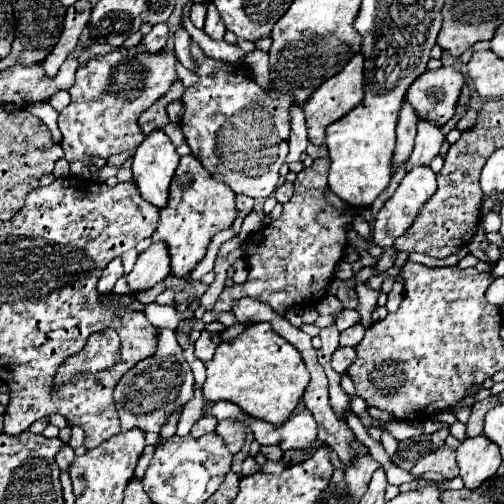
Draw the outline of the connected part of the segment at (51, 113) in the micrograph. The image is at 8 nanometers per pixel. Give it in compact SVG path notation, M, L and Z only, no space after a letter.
M38 102L26 108L28 112L40 118L43 123L47 125L52 135L52 142L60 144L62 141L62 134L58 128L57 120L58 113L48 104L48 102Z

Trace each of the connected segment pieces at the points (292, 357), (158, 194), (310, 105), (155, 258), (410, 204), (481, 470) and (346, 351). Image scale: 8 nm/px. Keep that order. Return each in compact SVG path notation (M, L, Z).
M268 322L246 328L230 342L220 342L214 358L206 362L206 372L204 398L208 402L228 400L240 406L248 416L276 426L290 418L310 380L300 352L278 336Z
M154 130L138 146L132 172L134 182L144 200L164 208L168 204L170 180L178 168L180 156L176 154L174 144L162 130Z
M362 54L354 56L354 60L350 60L346 64L346 68L342 68L342 72L338 72L336 76L332 76L330 80L326 80L326 84L318 86L312 96L306 100L306 104L302 106L304 116L306 116L306 128L308 128L308 140L316 146L324 144L324 130L326 126L330 126L332 122L340 120L342 116L346 116L352 108L356 108L364 98L364 60Z
M166 242L152 244L146 252L138 256L134 270L126 276L130 288L134 292L142 292L152 288L154 284L166 280L170 276L170 254Z
M414 168L412 172L408 172L404 176L404 180L400 182L396 194L384 204L384 208L380 210L376 222L374 222L374 232L372 232L372 240L374 244L378 244L380 248L388 248L394 244L394 240L398 236L402 236L414 222L414 218L418 216L418 212L422 210L422 206L434 196L436 192L436 174L430 168Z
M484 436L466 438L458 450L456 460L460 468L460 478L464 480L464 488L476 490L480 488L488 478L492 478L502 464L498 446Z
M338 348L332 356L332 368L340 374L346 374L354 360L356 360L356 350L354 348Z

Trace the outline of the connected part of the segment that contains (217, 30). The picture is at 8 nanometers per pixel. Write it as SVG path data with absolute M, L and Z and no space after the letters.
M210 2L208 4L208 16L206 16L206 24L204 24L204 32L214 38L214 40L222 40L226 28L224 28L224 22L216 10L216 6Z

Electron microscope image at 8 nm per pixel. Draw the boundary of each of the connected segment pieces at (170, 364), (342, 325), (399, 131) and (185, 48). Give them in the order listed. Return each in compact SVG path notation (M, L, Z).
M160 330L156 354L140 360L134 368L130 368L114 388L114 402L120 414L122 432L128 432L132 428L142 428L144 432L160 432L168 416L180 404L186 404L194 396L192 386L194 386L194 376L188 362L182 356L180 344L176 342L176 332Z
M342 310L340 316L336 318L336 328L340 332L344 332L346 328L350 328L350 326L354 326L358 322L360 322L360 314L356 310Z
M404 102L402 118L398 120L398 128L396 128L396 150L394 150L394 156L392 156L392 174L412 154L414 138L416 138L416 124L418 124L418 118L414 116L414 110L410 108L410 104Z
M180 26L174 34L174 54L180 60L180 64L188 70L198 70L198 64L190 58L190 36L188 32Z

